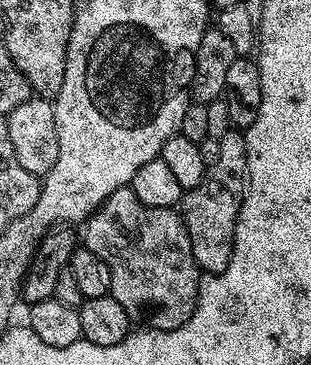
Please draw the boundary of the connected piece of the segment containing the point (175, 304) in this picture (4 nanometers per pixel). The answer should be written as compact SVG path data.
M122 186L96 208L82 230L82 245L109 264L110 295L125 308L132 323L149 330L172 330L193 316L199 299L201 271L178 209L141 204L130 186Z

